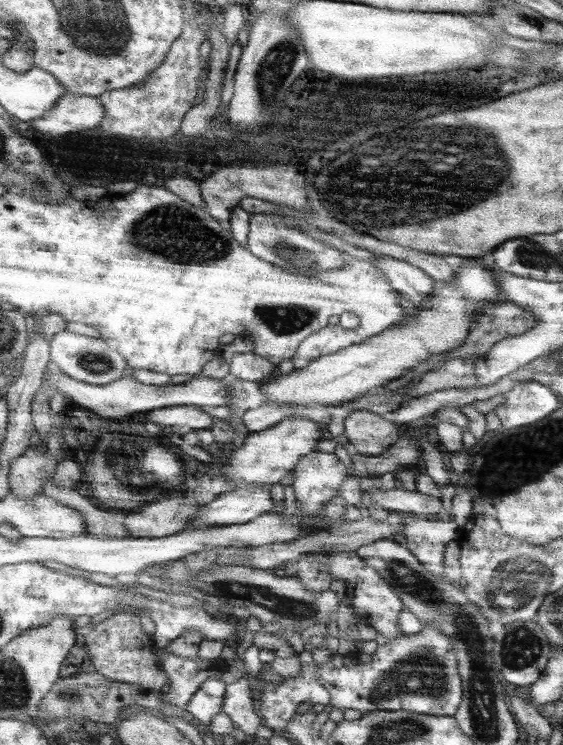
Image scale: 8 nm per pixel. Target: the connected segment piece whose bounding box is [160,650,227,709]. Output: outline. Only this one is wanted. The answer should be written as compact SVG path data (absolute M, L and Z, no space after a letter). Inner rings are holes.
M164 654L160 658L160 665L167 674L168 684L162 692L164 702L174 704L182 709L187 708L191 698L199 691L203 682L218 679L223 676L227 670L211 672L211 663L215 666L215 660L185 660L174 654Z

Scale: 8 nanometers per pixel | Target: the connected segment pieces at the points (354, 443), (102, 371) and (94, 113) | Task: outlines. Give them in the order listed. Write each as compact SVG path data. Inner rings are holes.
M355 410L345 416L342 436L347 439L352 453L375 456L393 445L401 431L402 428L386 417L367 410Z
M59 332L50 342L50 361L57 370L65 375L86 382L87 384L105 385L123 378L123 370L127 370L128 363L121 353L111 349L101 338L80 336L78 333Z
M67 93L53 107L53 111L29 122L27 126L33 126L45 136L65 136L69 132L97 128L103 119L105 108L101 104L101 98Z

